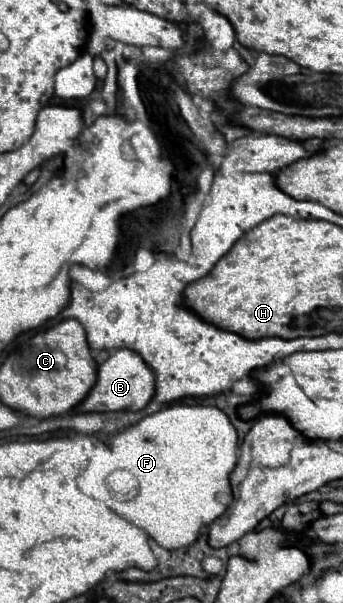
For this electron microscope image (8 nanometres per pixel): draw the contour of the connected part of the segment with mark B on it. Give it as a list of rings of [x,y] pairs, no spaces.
[[[120,348],[97,367],[96,384],[88,396],[74,408],[76,412],[108,412],[108,410],[142,410],[154,394],[154,374],[150,366],[132,350]]]

